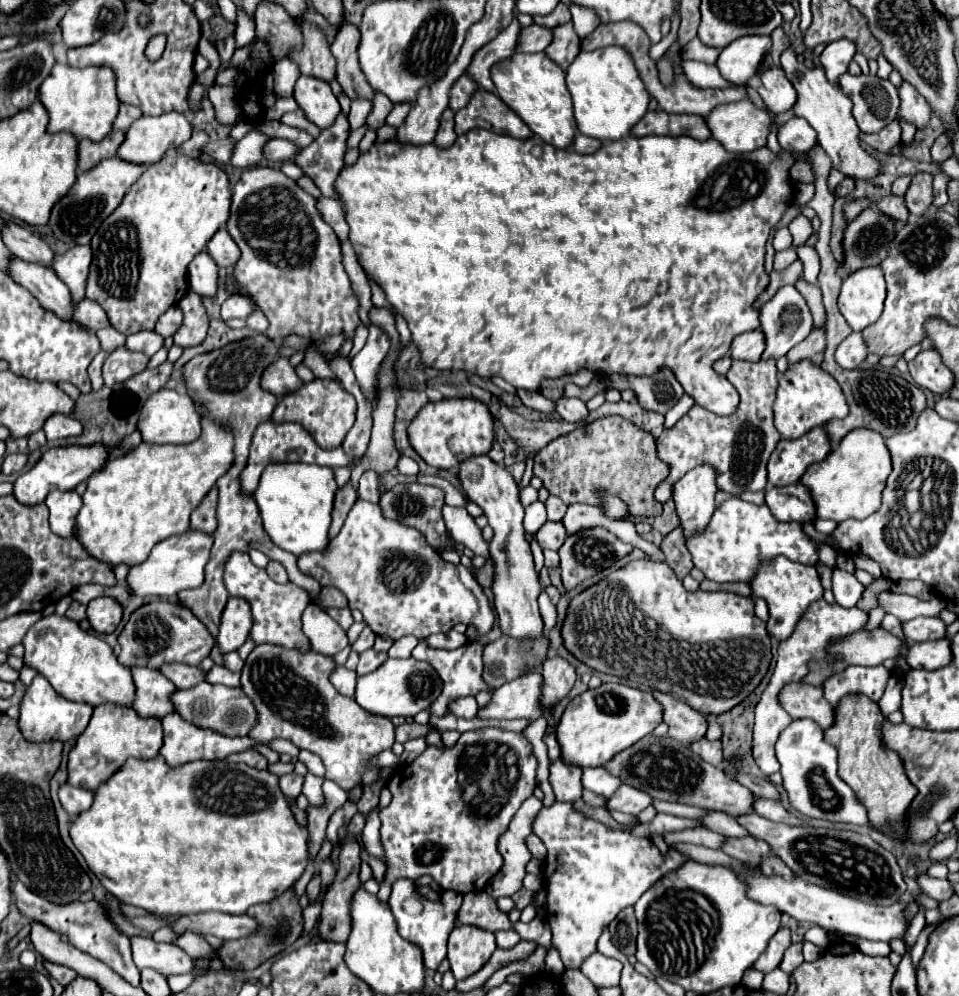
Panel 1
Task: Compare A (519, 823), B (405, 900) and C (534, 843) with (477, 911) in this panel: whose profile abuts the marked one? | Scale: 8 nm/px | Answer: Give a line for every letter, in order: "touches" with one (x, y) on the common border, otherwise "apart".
A: touches (490, 895)
B: touches (459, 907)
C: apart

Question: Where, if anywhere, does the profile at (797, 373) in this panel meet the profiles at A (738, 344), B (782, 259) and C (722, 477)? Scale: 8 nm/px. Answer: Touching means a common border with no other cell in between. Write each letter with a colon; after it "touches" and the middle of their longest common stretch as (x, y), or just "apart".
A: apart
B: apart
C: touches (772, 408)

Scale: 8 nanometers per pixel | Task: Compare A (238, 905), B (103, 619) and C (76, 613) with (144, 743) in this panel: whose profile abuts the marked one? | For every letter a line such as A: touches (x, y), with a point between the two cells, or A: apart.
A: touches (121, 767)
B: apart
C: apart

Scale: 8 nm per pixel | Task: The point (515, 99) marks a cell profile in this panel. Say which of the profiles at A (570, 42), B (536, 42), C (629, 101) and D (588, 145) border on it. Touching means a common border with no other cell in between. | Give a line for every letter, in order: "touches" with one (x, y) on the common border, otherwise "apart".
A: touches (554, 62)
B: touches (529, 53)
C: touches (571, 102)
D: touches (572, 140)

